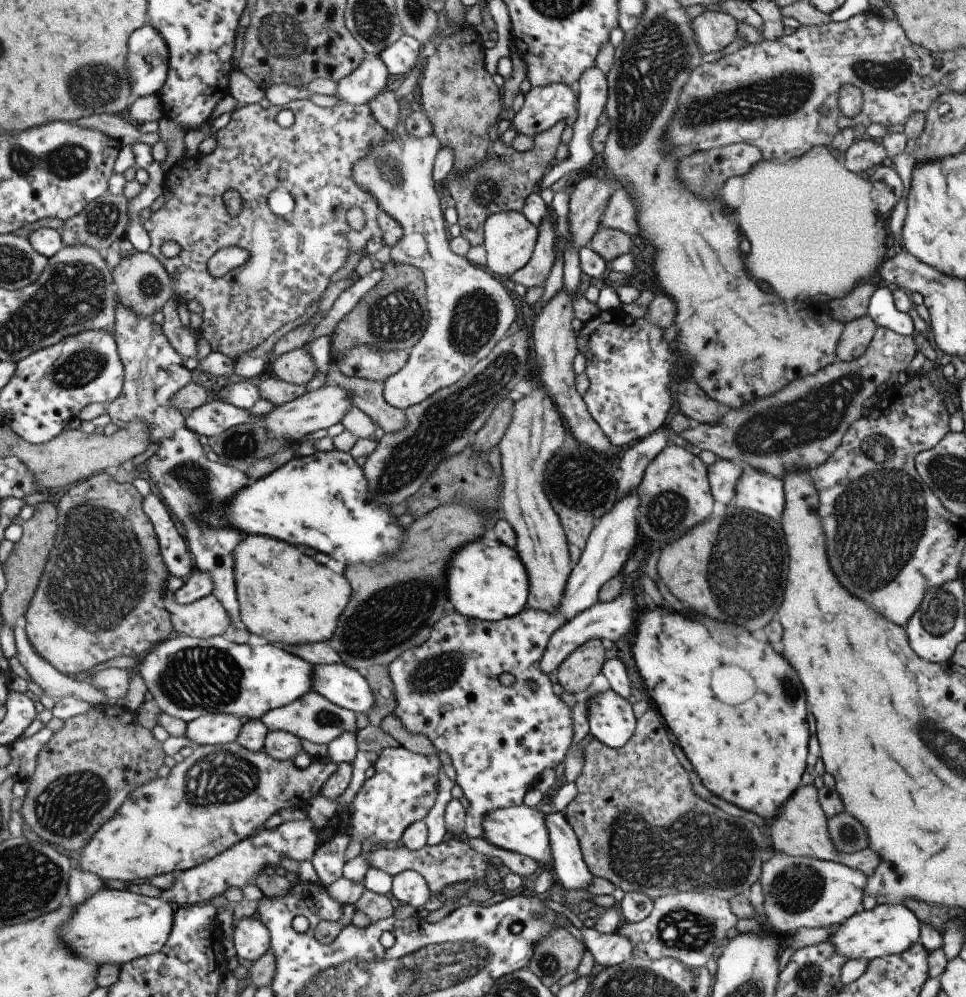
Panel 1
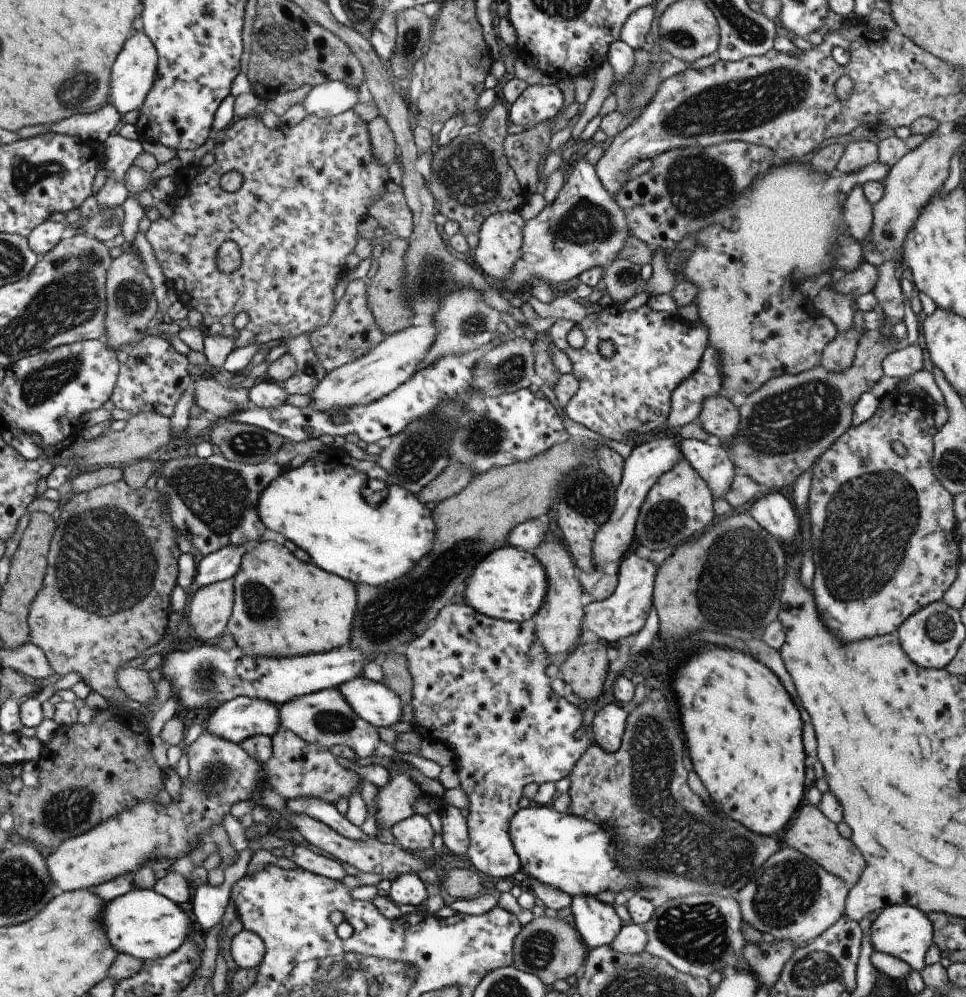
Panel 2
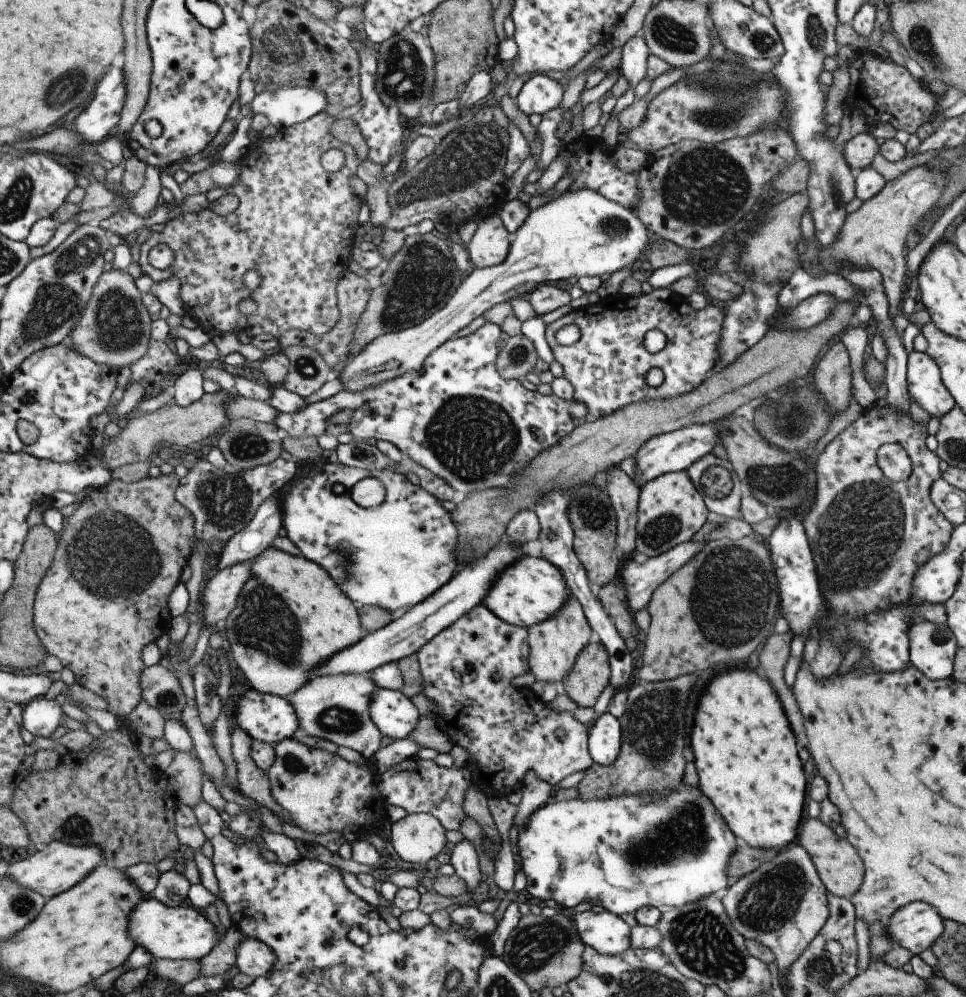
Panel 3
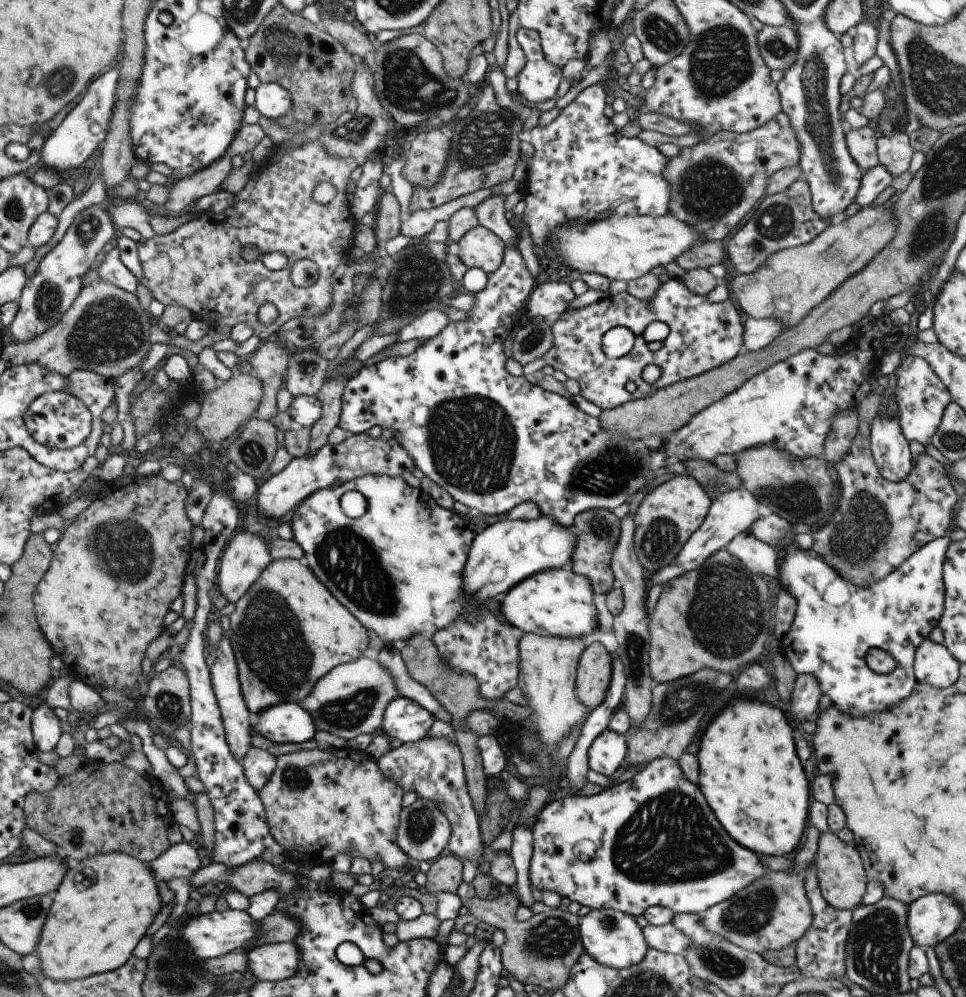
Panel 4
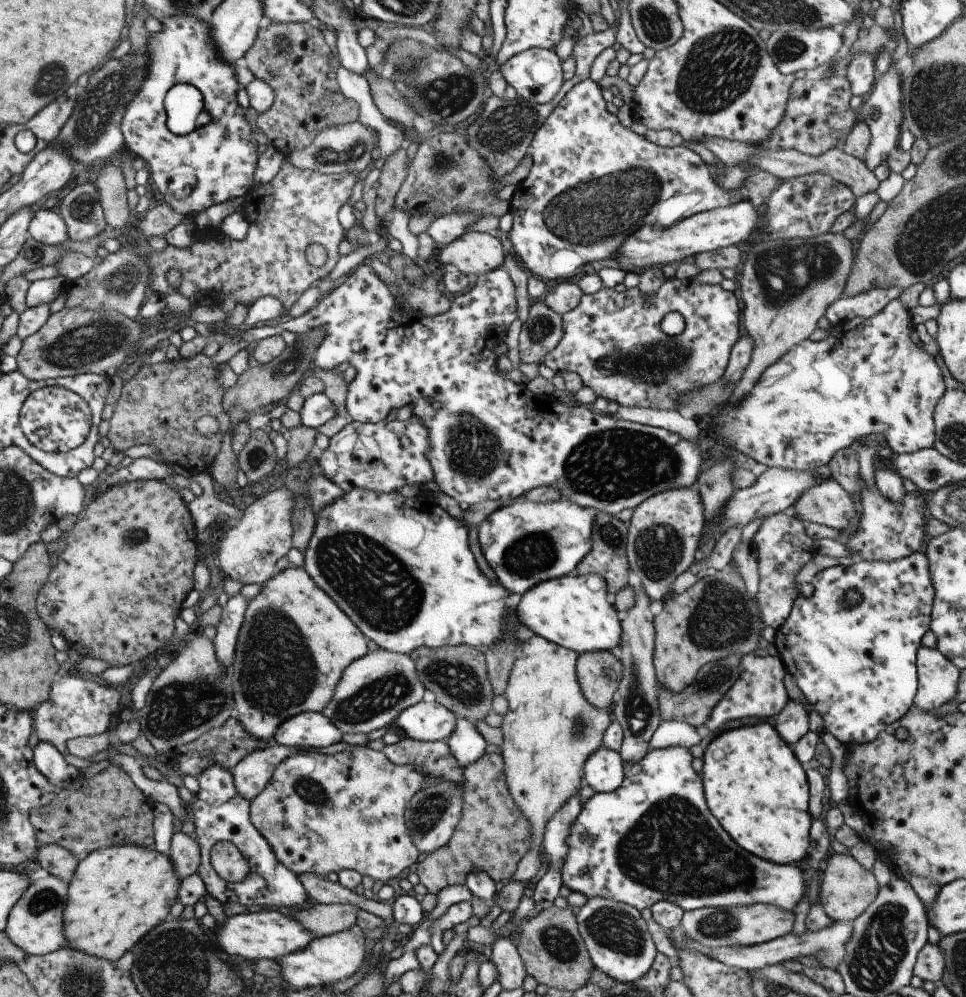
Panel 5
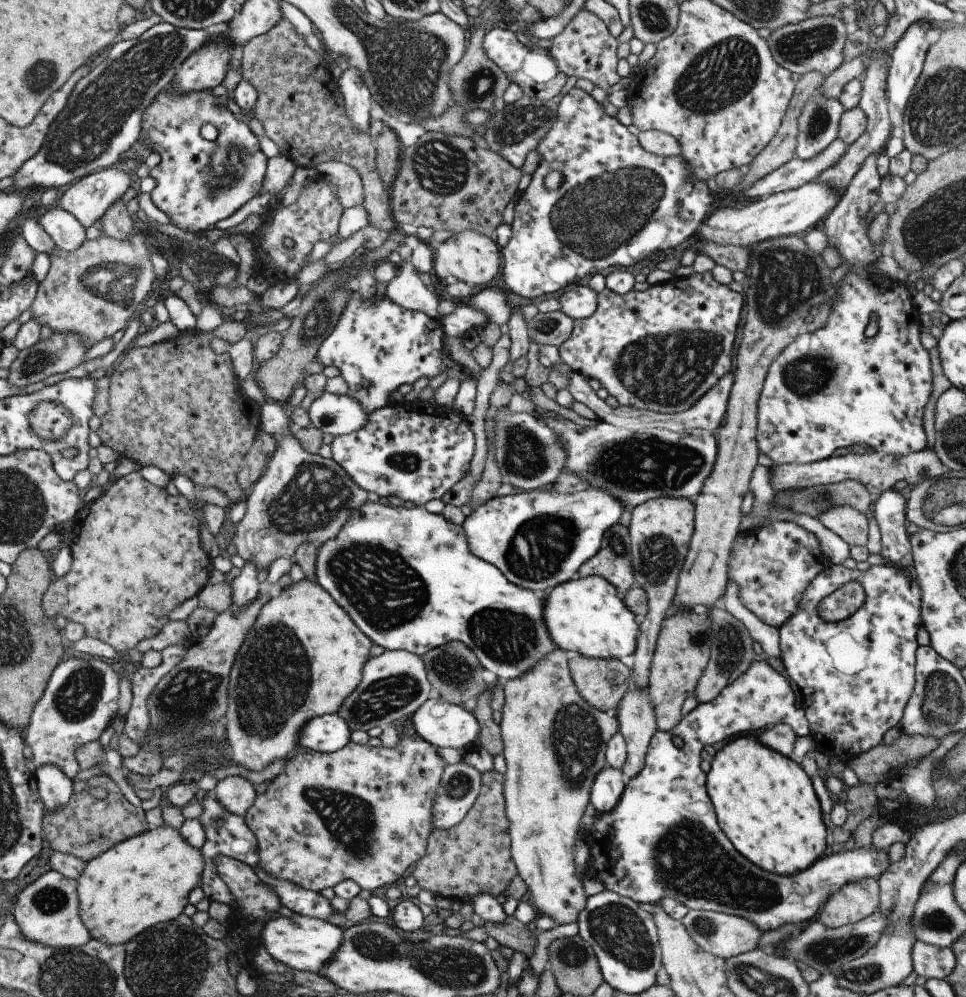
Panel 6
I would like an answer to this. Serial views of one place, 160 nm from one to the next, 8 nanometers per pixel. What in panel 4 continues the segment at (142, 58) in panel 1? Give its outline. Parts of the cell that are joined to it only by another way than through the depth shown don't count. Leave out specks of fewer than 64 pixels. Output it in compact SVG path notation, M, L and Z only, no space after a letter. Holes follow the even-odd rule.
M116 60L111 70L107 70L105 74L91 82L83 98L80 98L79 102L76 102L73 108L66 113L57 128L47 134L46 144L42 150L41 165L62 174L65 170L77 168L81 162L91 156L97 149L97 144L104 140L108 131L108 124L116 101L117 79L118 64Z

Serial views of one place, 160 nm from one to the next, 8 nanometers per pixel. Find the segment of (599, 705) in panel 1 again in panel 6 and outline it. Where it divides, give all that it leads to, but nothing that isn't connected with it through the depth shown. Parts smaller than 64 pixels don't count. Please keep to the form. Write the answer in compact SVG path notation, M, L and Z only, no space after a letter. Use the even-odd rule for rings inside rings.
M611 766L601 768L589 792L589 801L597 814L611 812L613 806L617 806L624 787L625 782L620 770L615 770Z

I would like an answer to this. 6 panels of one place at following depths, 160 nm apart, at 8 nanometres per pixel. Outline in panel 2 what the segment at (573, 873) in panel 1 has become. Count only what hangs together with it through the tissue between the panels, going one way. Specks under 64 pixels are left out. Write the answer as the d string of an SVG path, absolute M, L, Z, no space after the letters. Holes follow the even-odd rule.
M575 895L571 897L569 908L572 912L569 921L587 948L607 946L623 925L611 904L603 903L593 895Z

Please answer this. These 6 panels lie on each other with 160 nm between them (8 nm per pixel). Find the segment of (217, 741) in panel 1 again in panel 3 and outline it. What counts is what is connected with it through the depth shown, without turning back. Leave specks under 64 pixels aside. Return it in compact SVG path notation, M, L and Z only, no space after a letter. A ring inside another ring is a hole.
M255 689L245 691L234 704L232 712L234 724L253 741L261 741L270 745L291 737L298 728L297 717L293 707L285 697L257 692Z

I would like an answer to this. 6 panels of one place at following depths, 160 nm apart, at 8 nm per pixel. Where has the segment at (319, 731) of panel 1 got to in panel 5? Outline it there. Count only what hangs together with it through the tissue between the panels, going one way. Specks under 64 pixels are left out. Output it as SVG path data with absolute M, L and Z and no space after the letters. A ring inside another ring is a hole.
M379 648L351 662L343 670L337 686L333 688L333 698L320 714L333 722L342 734L368 734L389 727L405 708L422 700L424 690L415 670L415 662L408 655Z

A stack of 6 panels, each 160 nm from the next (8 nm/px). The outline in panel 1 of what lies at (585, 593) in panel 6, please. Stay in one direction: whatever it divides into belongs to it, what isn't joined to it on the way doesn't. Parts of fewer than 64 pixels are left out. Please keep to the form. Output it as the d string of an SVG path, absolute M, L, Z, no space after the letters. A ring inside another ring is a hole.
M491 535L477 537L474 541L469 541L461 545L449 558L447 564L447 592L451 602L447 606L448 610L459 613L461 616L480 621L498 621L521 612L526 607L528 597L528 578L525 567L520 561L515 548L508 547L499 542Z

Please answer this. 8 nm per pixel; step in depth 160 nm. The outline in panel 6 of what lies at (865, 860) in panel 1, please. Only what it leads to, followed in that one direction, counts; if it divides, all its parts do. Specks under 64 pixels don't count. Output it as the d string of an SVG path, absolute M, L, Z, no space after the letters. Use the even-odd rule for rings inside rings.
M861 878L859 882L847 882L839 892L831 894L821 906L816 920L825 928L855 924L876 912L879 908L878 882L874 878Z

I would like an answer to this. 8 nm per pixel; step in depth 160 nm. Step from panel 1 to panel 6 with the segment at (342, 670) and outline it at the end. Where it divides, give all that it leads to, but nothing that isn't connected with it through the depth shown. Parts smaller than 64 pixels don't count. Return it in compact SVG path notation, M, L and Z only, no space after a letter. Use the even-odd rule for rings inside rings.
M427 700L411 714L411 726L431 746L467 751L477 746L479 724L471 712L444 700Z

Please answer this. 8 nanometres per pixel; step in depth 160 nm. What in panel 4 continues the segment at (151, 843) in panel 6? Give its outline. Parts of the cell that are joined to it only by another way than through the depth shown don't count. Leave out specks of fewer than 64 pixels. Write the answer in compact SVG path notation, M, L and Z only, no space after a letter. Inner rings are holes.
M105 853L102 855L95 855L88 858L86 861L80 863L71 863L69 869L66 870L66 876L63 877L61 885L53 893L53 902L49 906L49 914L46 920L45 928L42 930L42 938L38 944L37 953L38 957L42 960L42 971L48 976L49 979L55 981L68 981L85 978L91 975L104 973L107 971L119 968L131 956L131 951L135 945L146 933L146 928L154 919L154 916L159 912L160 898L156 890L156 880L152 872L148 869L148 864L139 862L139 859L123 853Z

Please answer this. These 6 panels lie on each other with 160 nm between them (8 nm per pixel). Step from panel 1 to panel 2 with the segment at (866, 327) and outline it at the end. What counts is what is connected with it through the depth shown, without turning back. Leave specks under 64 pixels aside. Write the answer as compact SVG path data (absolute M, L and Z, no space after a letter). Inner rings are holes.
M853 325L846 331L837 333L822 350L819 365L829 372L841 372L846 369L854 359L858 340L858 333Z

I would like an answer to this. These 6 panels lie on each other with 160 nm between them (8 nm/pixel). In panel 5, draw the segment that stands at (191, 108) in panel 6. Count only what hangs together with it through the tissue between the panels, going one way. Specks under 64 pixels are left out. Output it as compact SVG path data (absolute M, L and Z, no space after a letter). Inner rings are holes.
M187 14L179 16L161 16L158 18L161 24L159 32L147 35L147 66L145 66L145 78L141 80L135 98L127 102L125 112L122 112L119 129L123 134L125 149L135 158L138 157L145 161L146 168L151 178L151 182L156 186L158 192L162 195L162 200L177 214L181 216L195 216L215 204L233 198L244 198L253 187L253 174L255 174L255 164L257 164L258 152L257 142L253 138L253 132L249 124L243 118L243 108L237 104L235 96L241 88L235 80L235 72L232 66L227 62L221 62L215 56L215 48L209 38L208 22L199 22L197 18L191 18ZM178 83L188 83L193 86L202 96L203 111L205 111L210 120L206 125L191 130L189 134L177 136L167 130L165 124L166 114L164 112L163 102L167 90ZM179 166L191 166L195 174L195 184L189 196L175 198L169 190L169 178L175 174L175 168Z

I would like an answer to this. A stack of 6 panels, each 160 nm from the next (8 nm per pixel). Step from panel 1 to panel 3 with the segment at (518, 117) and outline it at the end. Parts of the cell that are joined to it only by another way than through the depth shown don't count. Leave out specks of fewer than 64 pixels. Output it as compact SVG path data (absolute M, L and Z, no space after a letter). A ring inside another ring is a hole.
M542 74L525 79L514 102L517 108L529 116L530 114L545 114L547 110L557 108L563 96L563 87L558 81Z

